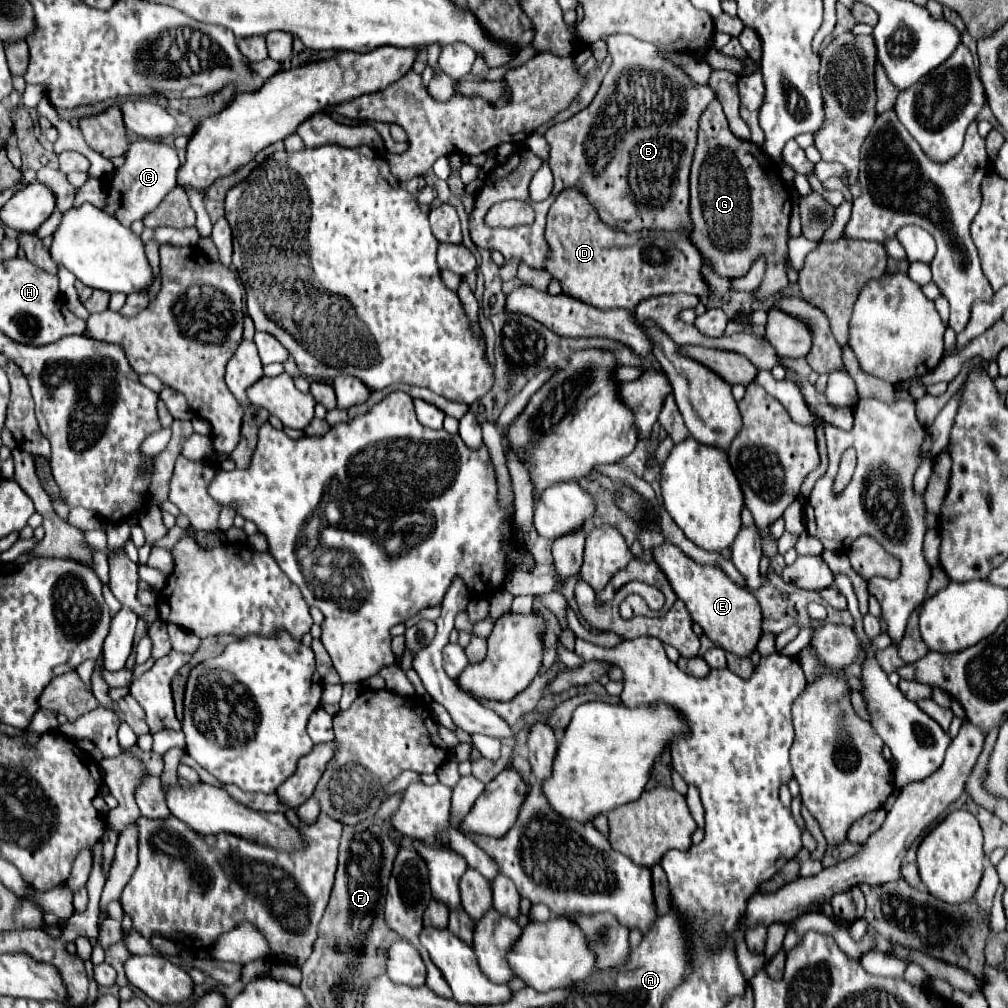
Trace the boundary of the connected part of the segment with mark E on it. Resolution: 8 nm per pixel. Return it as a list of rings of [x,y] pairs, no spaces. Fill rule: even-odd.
[[[672,543],[656,547],[654,559],[668,577],[678,599],[686,603],[692,619],[704,629],[706,637],[712,643],[716,643],[724,651],[734,653],[736,657],[750,657],[756,651],[756,645],[762,635],[762,611],[750,591],[734,585],[722,569],[692,561]]]

